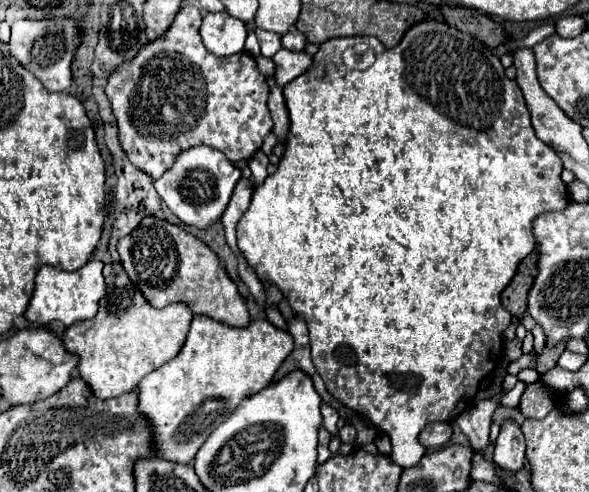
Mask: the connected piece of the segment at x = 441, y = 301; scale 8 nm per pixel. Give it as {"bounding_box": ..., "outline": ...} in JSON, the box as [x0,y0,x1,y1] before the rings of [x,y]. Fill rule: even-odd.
{"bounding_box":[237,18,569,468],"outline":[[[431,18],[415,22],[391,50],[383,48],[373,36],[357,36],[357,42],[365,42],[375,50],[377,58],[367,70],[351,70],[341,60],[345,48],[355,44],[353,38],[331,38],[319,46],[311,68],[283,86],[291,120],[285,152],[277,164],[277,172],[253,188],[251,204],[237,224],[237,246],[249,266],[255,268],[259,280],[277,284],[283,296],[289,298],[293,312],[307,320],[313,364],[325,380],[329,394],[365,418],[369,414],[373,426],[389,434],[393,444],[391,458],[401,468],[411,468],[425,454],[425,448],[417,440],[419,432],[429,422],[451,422],[457,418],[475,400],[479,382],[499,364],[503,332],[511,322],[509,312],[501,304],[501,292],[513,278],[517,264],[533,252],[531,222],[543,212],[565,208],[569,194],[561,180],[561,158],[553,148],[537,140],[517,82],[505,76],[499,56],[489,46],[447,22]]]}

